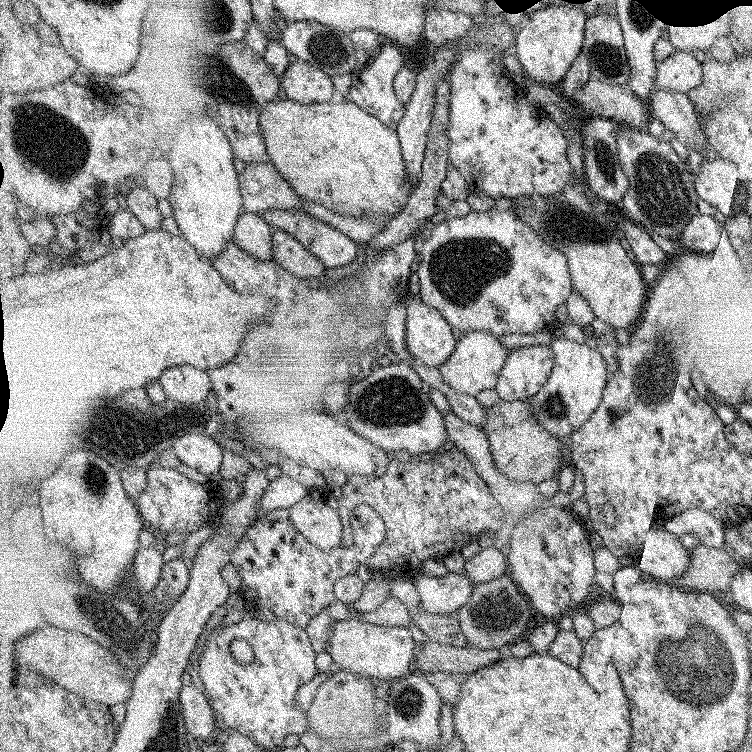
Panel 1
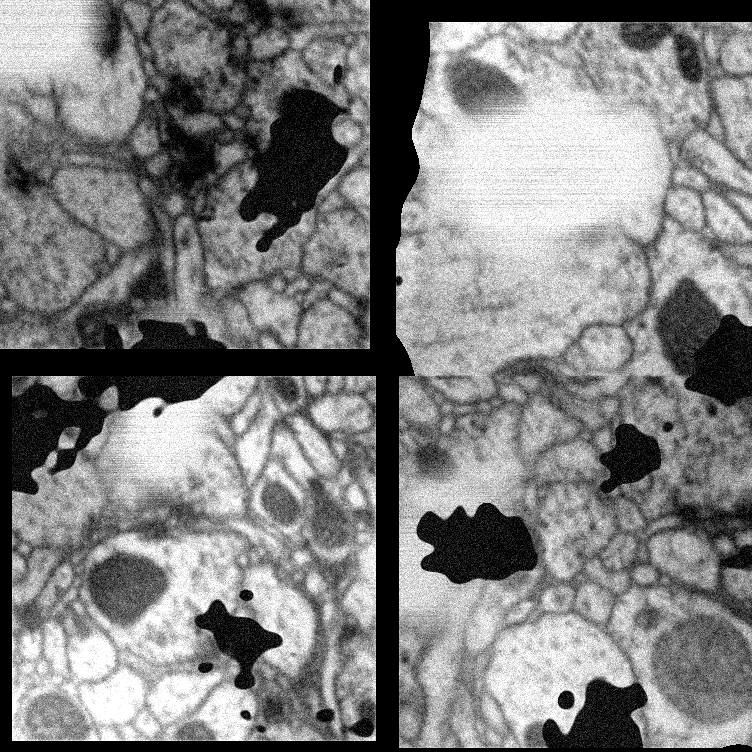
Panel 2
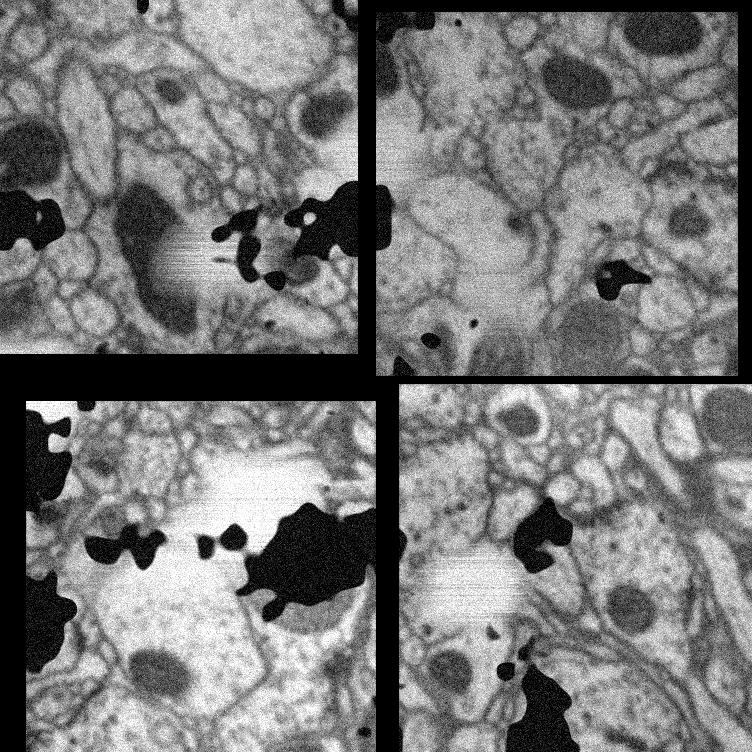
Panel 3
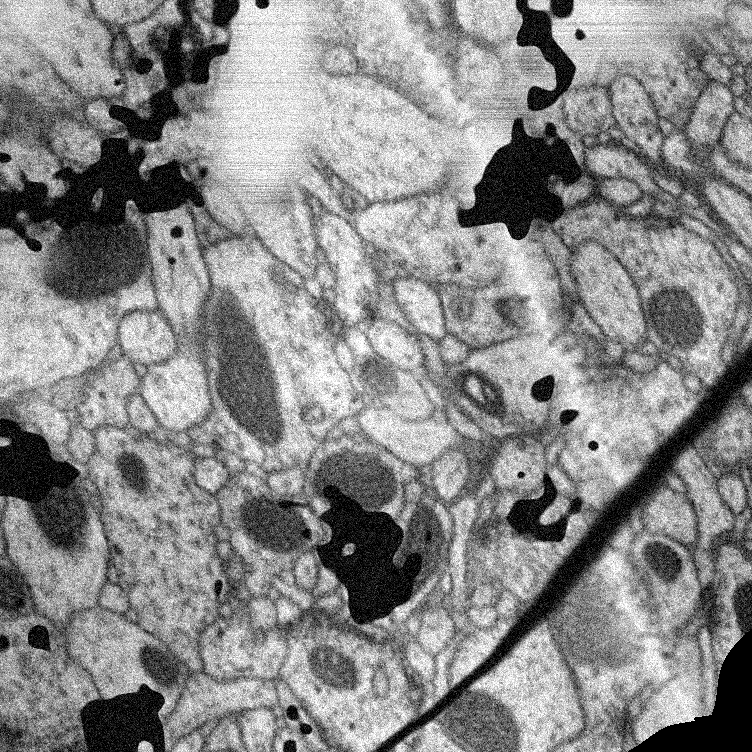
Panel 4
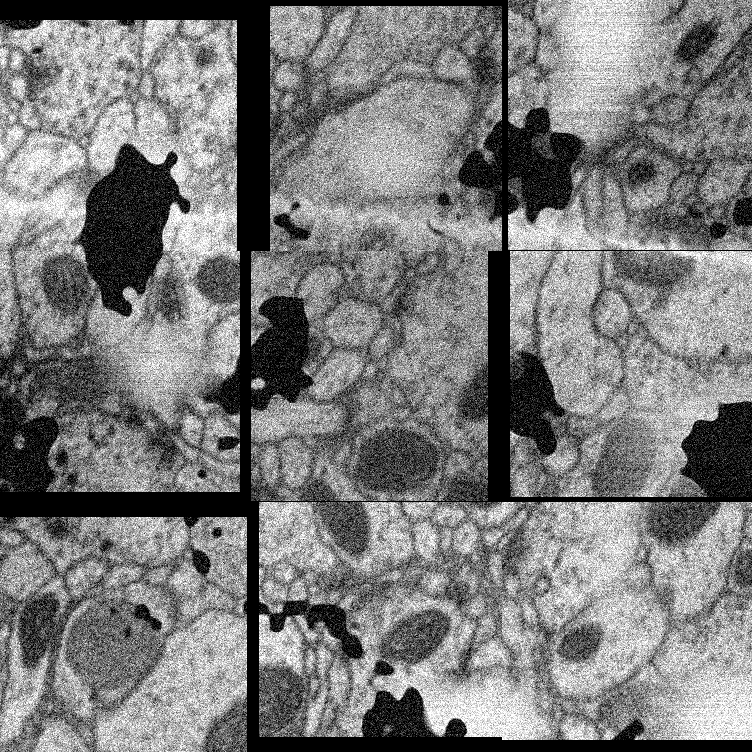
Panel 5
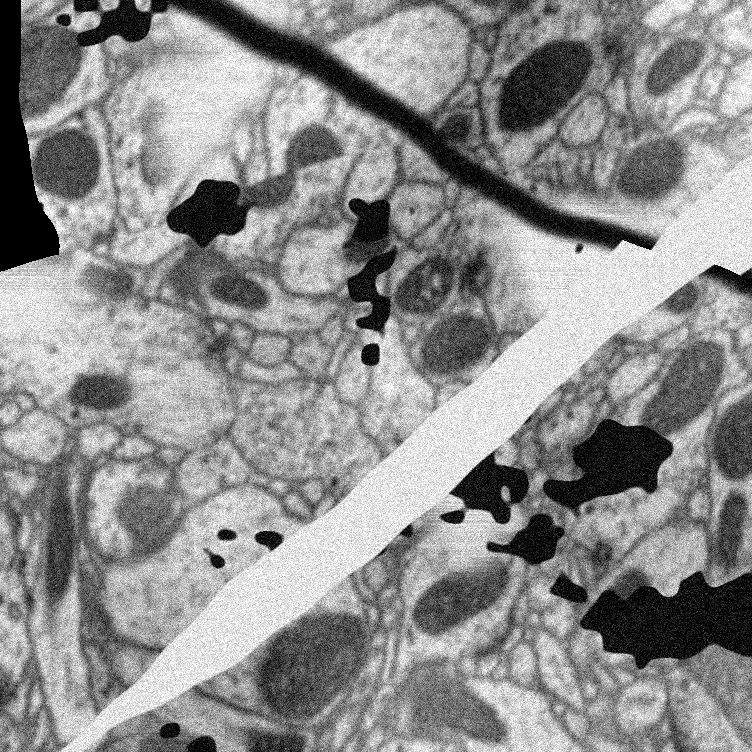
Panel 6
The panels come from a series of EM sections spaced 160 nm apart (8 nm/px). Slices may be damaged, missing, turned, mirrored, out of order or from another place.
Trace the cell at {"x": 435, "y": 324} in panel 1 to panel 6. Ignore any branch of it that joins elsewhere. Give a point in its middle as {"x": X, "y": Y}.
{"x": 373, "y": 175}

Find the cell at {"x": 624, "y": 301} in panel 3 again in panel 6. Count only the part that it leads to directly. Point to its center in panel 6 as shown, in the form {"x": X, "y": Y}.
{"x": 557, "y": 620}

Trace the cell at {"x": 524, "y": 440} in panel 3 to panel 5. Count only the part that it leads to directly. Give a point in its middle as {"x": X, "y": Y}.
{"x": 150, "y": 124}

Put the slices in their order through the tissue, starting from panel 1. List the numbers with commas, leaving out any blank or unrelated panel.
1, 2, 3, 4, 5, 6

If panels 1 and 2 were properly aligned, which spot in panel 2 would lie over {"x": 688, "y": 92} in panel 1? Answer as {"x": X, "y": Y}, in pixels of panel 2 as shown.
{"x": 363, "y": 429}

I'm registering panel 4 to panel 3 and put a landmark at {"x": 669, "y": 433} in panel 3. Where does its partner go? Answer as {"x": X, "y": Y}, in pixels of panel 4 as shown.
{"x": 722, "y": 149}

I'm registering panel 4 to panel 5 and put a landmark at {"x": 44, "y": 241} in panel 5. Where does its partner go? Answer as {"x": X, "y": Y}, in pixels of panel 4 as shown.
{"x": 702, "y": 238}

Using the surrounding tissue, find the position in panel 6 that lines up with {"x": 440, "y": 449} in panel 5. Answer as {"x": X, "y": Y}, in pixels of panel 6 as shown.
{"x": 495, "y": 322}

